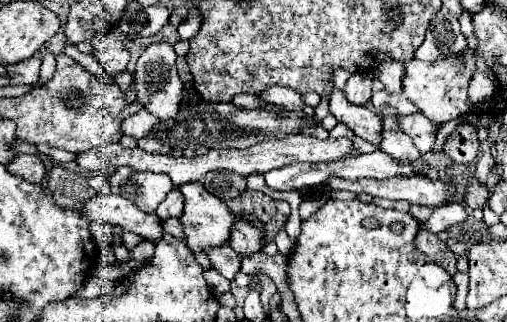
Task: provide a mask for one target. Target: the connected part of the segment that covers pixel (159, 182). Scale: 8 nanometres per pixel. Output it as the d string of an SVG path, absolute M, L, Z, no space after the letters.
M122 166L110 178L112 192L132 200L142 212L154 212L164 196L174 188L172 180L164 174L140 172L128 166Z

